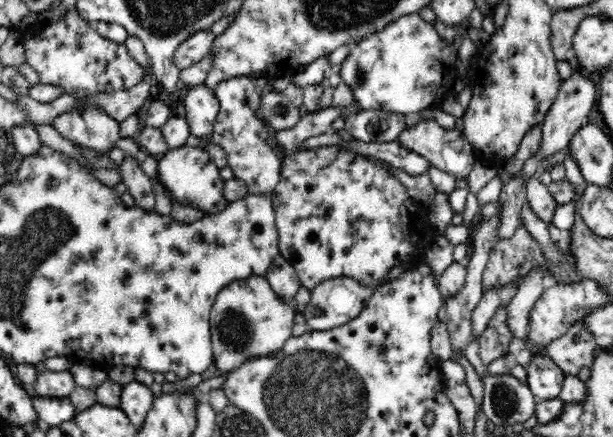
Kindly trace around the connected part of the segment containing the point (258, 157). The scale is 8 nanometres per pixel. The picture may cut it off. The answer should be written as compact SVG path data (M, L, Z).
M260 75L235 77L222 81L214 88L221 109L212 129L212 140L221 146L228 155L228 166L235 179L242 181L246 195L266 195L272 193L280 181L281 158L277 157L273 146L267 146L265 140L273 130L256 114L260 97L266 93L268 79Z

